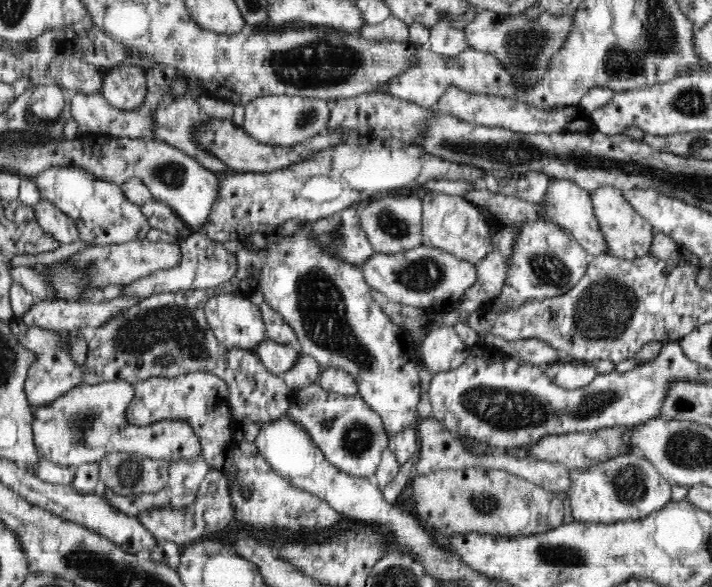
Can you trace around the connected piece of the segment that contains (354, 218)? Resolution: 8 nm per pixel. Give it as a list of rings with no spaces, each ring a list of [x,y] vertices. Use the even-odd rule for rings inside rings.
[[[349,207],[330,218],[309,222],[324,251],[357,268],[375,253],[359,223],[359,207]]]

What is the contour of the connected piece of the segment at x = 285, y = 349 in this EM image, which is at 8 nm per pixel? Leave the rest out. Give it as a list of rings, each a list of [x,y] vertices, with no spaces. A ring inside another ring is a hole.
[[[264,339],[253,349],[260,362],[274,375],[283,375],[294,366],[300,351],[292,345],[285,345]]]

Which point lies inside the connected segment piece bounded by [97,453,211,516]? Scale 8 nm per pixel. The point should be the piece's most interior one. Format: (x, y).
(185, 477)

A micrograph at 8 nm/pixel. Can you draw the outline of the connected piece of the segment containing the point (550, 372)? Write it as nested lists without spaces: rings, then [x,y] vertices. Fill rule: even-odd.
[[[589,362],[552,363],[545,367],[548,378],[568,390],[581,389],[588,386],[597,375],[596,367]]]

